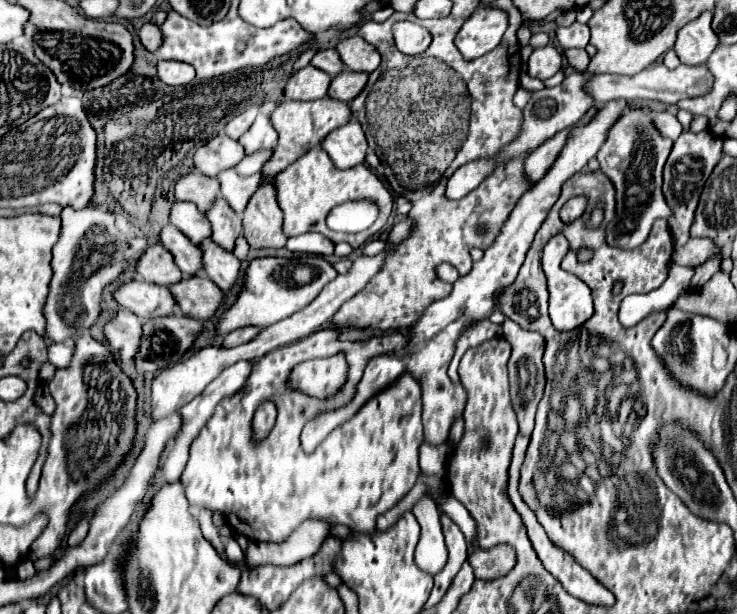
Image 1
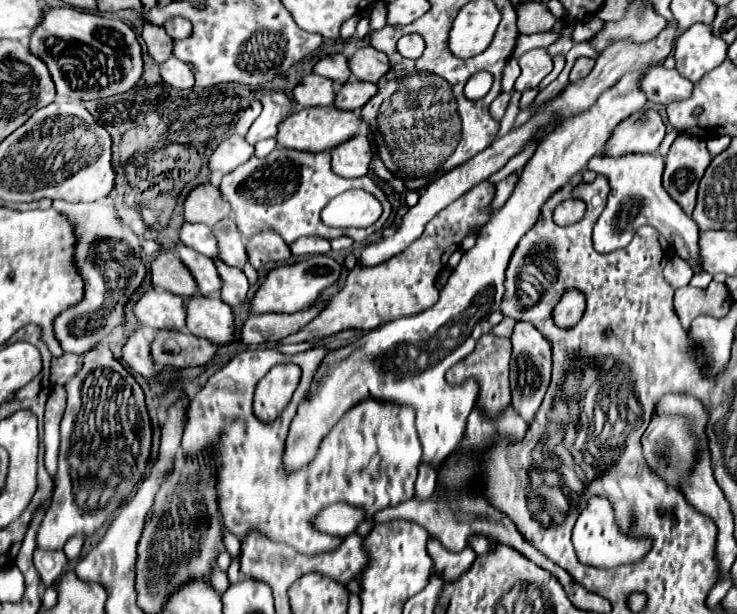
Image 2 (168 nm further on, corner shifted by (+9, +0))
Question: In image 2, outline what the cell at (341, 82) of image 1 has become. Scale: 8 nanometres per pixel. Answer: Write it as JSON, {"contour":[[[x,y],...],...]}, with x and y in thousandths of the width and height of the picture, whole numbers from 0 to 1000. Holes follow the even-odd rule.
{"contour":[[[474,134],[457,150],[455,173],[463,179],[490,179],[506,156],[512,153],[512,140],[503,134]]]}

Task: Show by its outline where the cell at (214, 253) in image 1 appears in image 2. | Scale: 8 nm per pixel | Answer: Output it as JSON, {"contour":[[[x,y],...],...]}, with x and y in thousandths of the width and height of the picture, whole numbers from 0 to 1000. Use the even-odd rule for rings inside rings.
{"contour":[[[294,427],[294,440],[297,450],[303,456],[303,469],[300,469],[300,489],[305,495],[311,495],[313,502],[327,498],[335,489],[335,476],[338,476],[338,456],[335,450],[324,440],[324,436],[313,436],[305,427]]]}

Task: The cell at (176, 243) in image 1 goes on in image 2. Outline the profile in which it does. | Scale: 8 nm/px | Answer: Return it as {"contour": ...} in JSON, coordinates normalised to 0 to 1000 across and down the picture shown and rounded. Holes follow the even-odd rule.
{"contour":[[[240,397],[237,410],[248,423],[248,430],[259,440],[262,453],[270,459],[270,479],[273,482],[297,482],[300,456],[297,456],[292,427],[286,420],[254,404],[251,397]]]}

